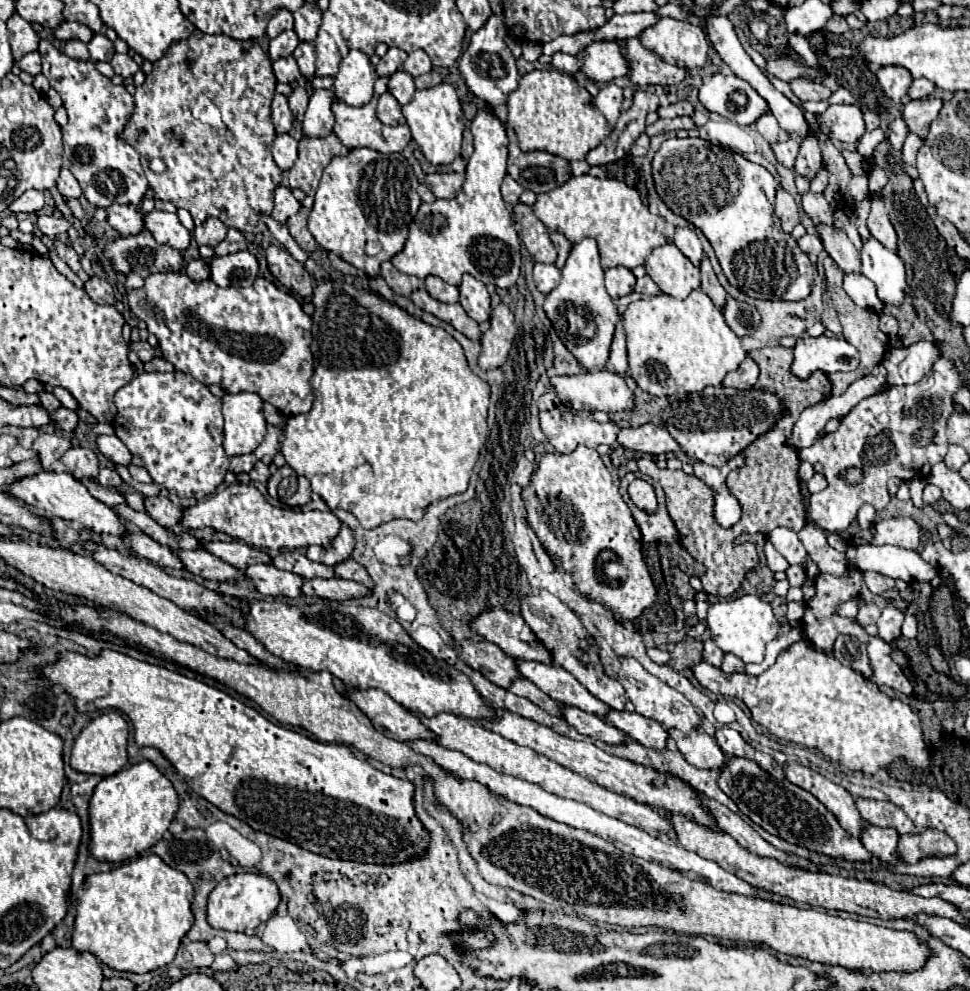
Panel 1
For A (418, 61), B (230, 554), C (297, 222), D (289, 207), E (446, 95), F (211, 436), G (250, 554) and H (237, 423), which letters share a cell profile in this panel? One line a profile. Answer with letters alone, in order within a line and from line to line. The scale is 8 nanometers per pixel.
A
B G
C
D
E
F
H

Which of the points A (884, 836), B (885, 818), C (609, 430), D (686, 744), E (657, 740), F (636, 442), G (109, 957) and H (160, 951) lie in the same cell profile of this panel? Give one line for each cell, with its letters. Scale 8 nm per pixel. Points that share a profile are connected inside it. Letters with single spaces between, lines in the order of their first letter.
A
B
C
D
E
F
G H

